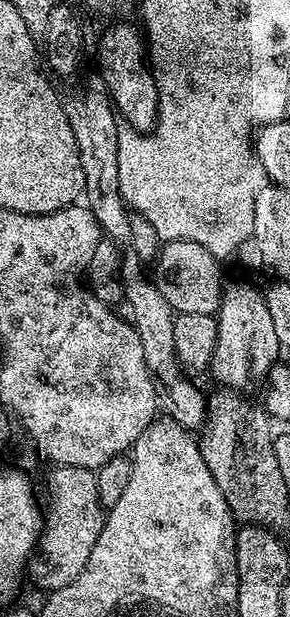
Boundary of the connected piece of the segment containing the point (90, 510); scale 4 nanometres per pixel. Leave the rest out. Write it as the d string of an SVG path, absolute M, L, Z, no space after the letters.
M54 466L49 469L44 496L44 527L38 546L28 561L28 576L43 592L51 593L68 586L84 570L96 529L104 519L104 509L98 502L95 473L89 468Z

